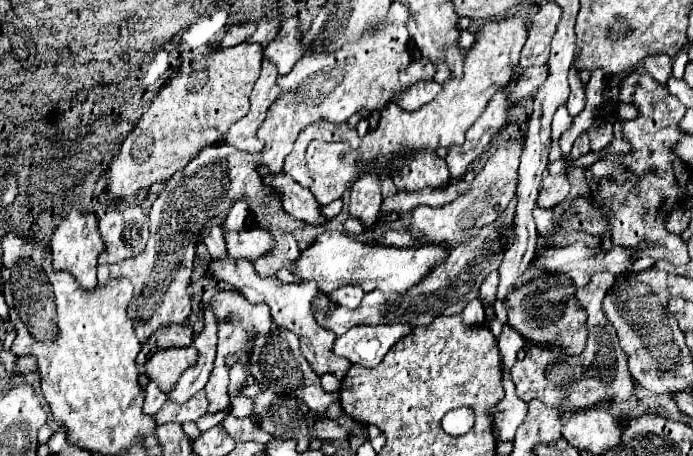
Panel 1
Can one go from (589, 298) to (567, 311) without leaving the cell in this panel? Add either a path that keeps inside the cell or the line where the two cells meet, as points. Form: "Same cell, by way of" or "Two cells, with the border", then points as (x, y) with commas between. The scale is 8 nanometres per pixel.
Two cells, with the border (586, 346), (589, 334), (587, 312), (583, 311), (583, 307), (579, 305), (576, 298), (577, 287)

